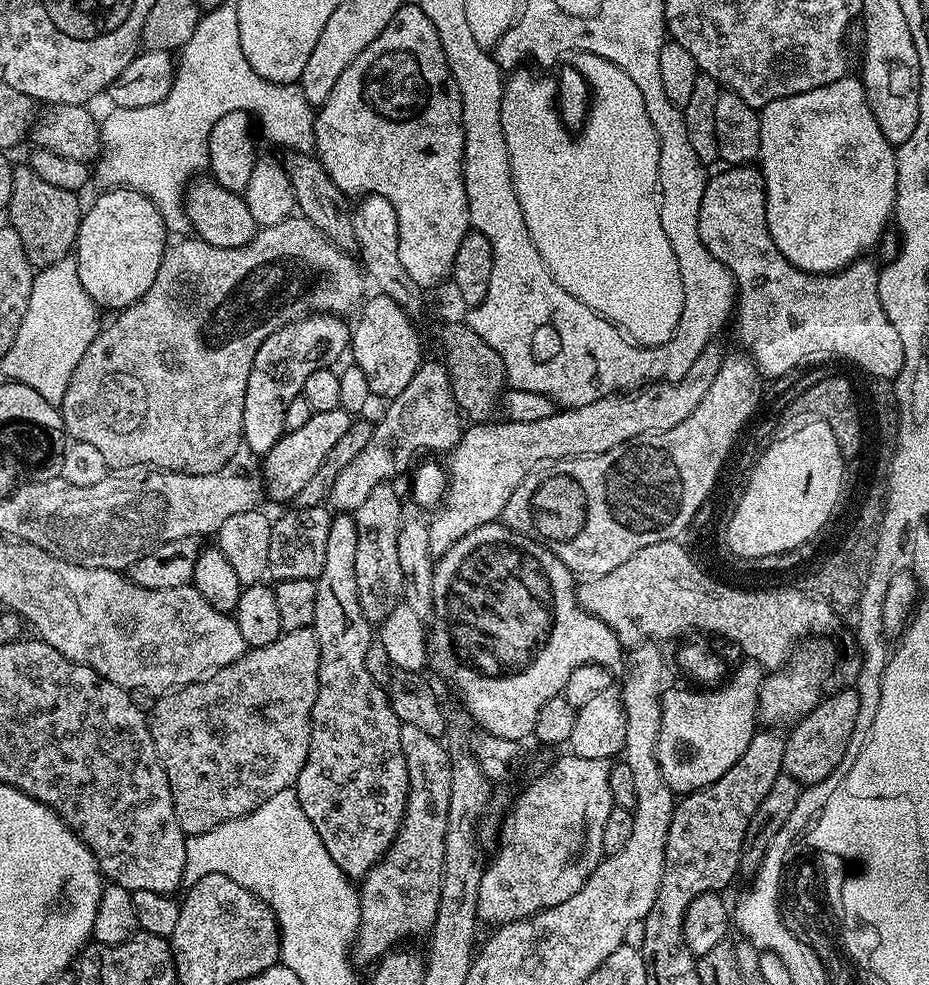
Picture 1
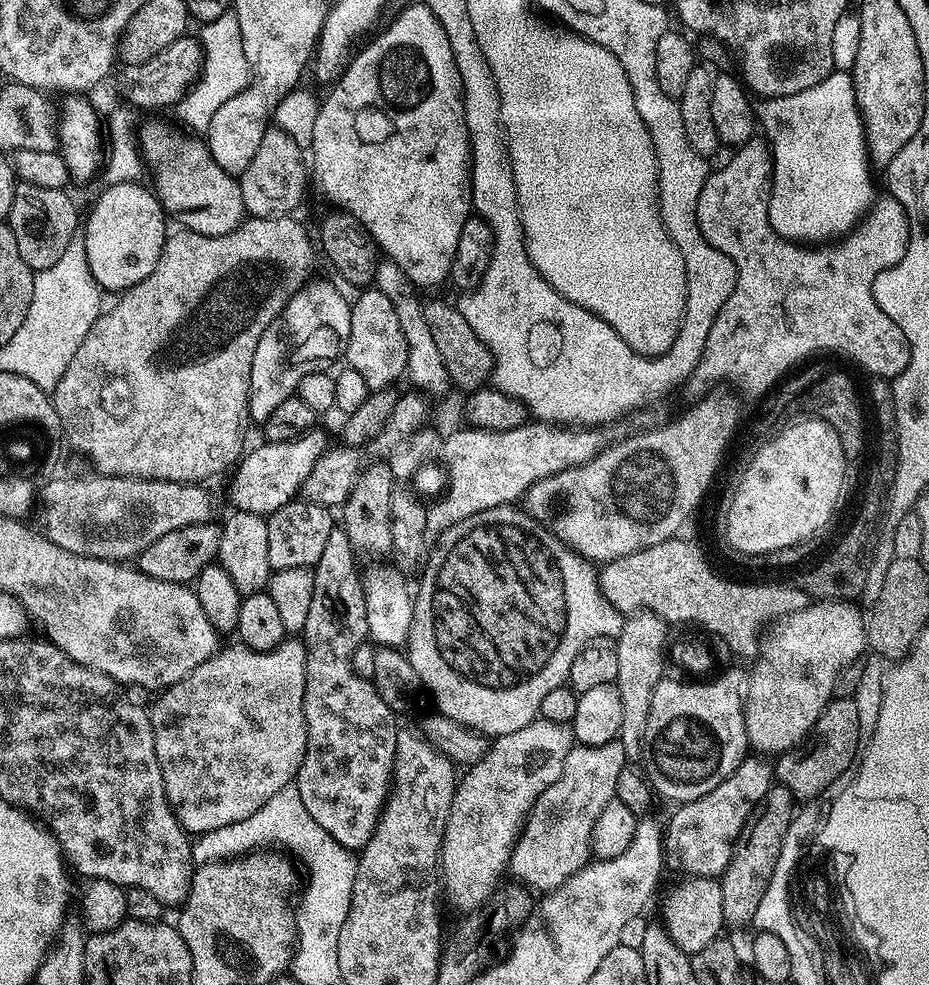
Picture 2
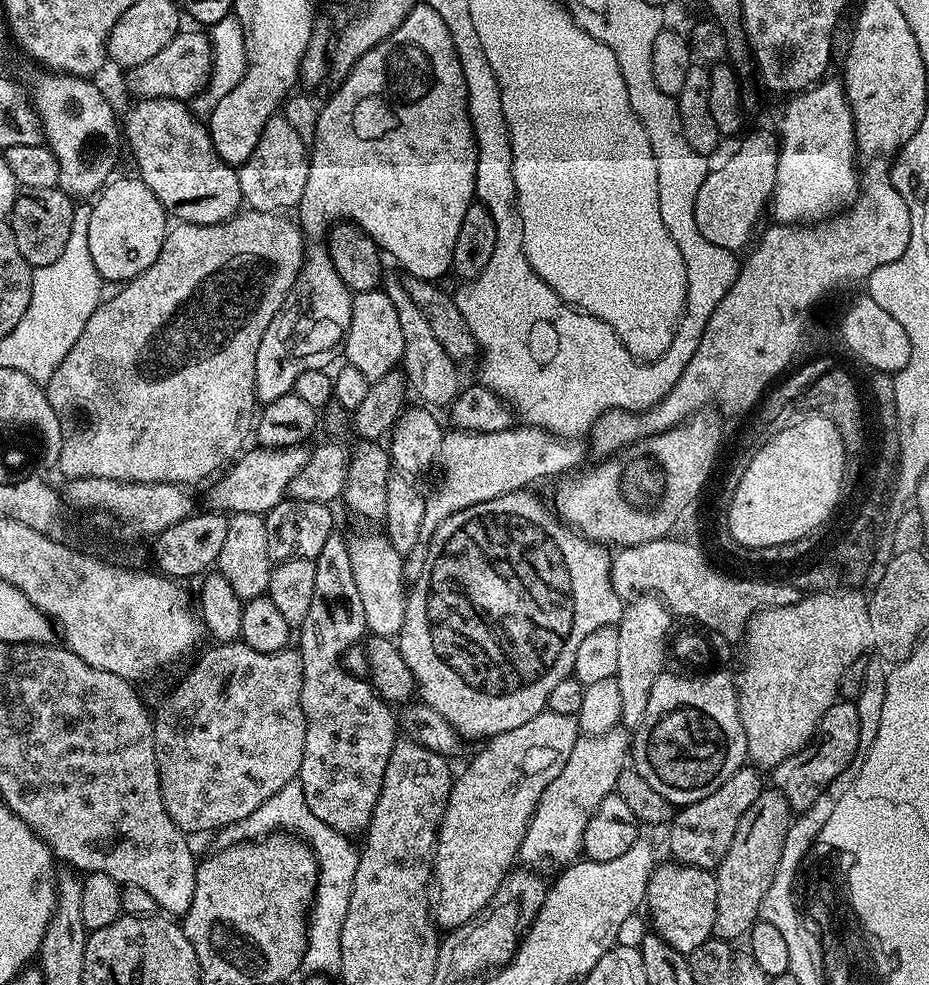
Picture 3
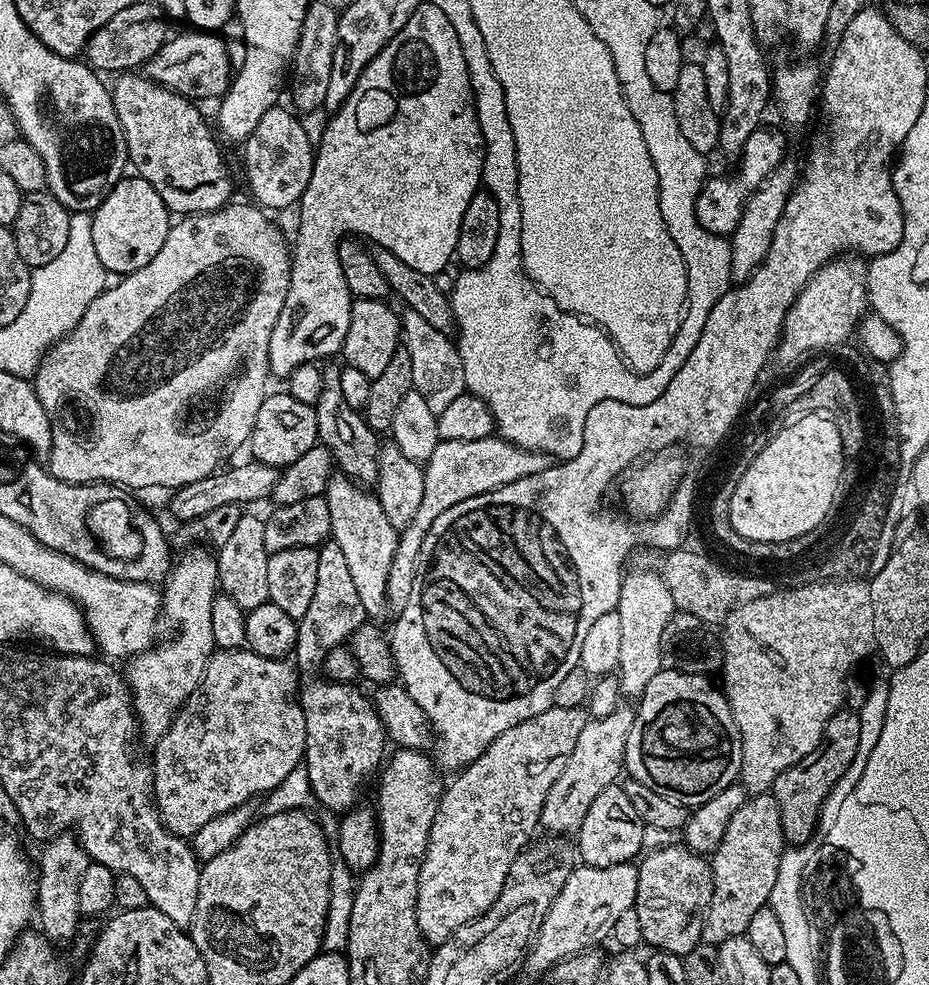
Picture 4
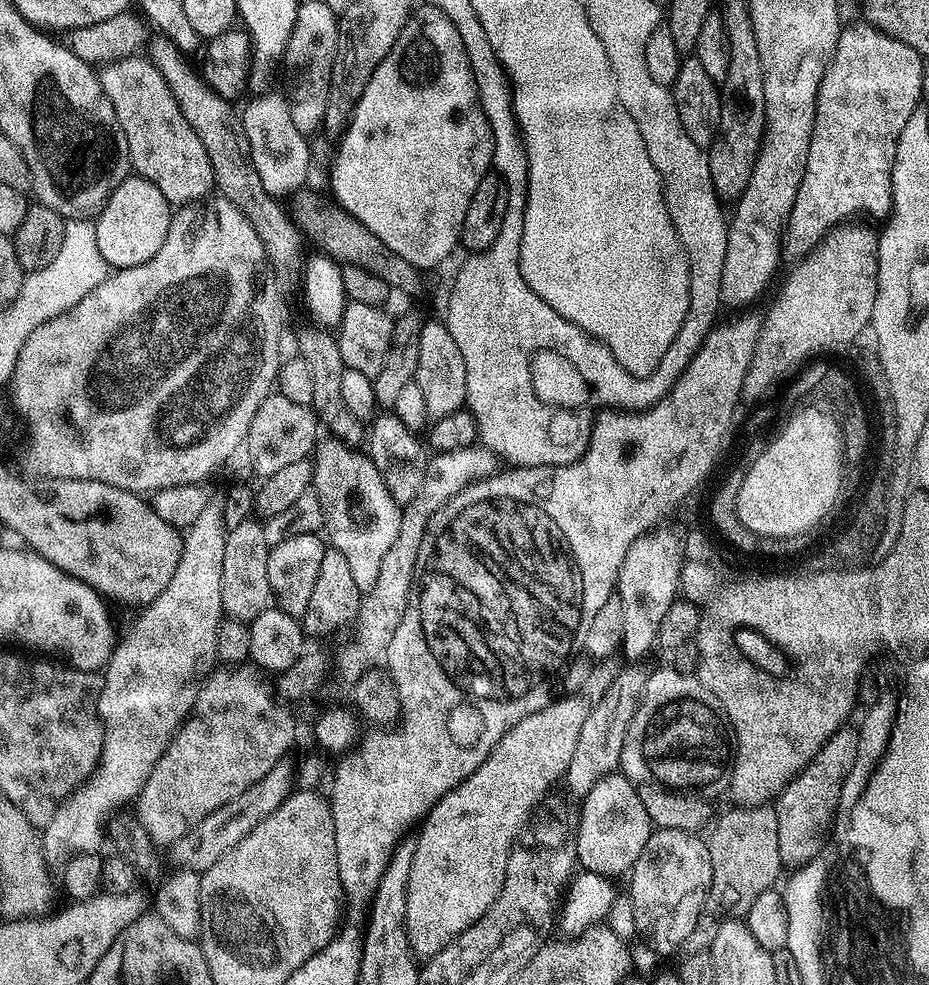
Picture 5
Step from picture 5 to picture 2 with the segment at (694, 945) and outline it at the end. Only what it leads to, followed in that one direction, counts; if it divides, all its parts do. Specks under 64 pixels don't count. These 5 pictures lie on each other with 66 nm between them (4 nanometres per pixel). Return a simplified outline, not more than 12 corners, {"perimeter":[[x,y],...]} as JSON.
{"perimeter":[[776,782],[748,816],[720,877],[727,925],[762,900],[796,799]]}

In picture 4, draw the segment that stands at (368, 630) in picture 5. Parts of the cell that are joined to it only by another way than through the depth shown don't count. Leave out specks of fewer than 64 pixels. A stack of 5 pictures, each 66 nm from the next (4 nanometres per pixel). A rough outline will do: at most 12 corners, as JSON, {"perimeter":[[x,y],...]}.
{"perimeter":[[495,435],[440,440],[423,465],[422,503],[399,529],[386,578],[399,614],[434,518],[549,467]]}

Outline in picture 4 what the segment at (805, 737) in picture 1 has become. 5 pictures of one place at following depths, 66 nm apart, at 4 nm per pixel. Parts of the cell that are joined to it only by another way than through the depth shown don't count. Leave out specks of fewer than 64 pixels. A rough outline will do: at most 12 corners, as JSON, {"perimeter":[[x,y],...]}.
{"perimeter":[[845,706],[820,745],[770,793],[784,839],[816,835],[830,790],[858,754],[860,713]]}

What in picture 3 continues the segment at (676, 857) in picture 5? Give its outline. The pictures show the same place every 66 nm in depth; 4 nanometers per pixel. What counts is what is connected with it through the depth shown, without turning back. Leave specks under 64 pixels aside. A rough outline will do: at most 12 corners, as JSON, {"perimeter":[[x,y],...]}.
{"perimeter":[[657,863],[646,916],[687,954],[713,939],[718,886],[709,869]]}

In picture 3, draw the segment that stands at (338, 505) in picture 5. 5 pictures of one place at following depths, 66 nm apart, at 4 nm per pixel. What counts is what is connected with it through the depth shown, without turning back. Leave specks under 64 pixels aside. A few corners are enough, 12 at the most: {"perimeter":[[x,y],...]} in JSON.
{"perimeter":[[387,535],[348,540],[373,637],[406,618],[402,554]]}

